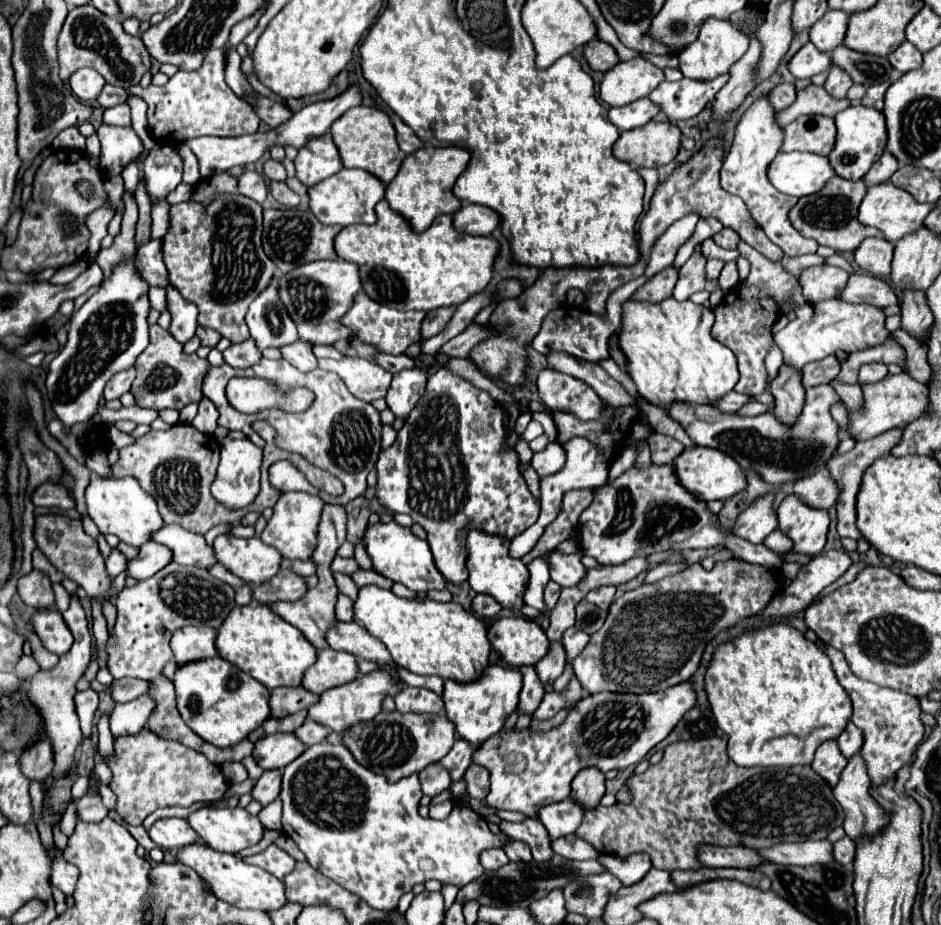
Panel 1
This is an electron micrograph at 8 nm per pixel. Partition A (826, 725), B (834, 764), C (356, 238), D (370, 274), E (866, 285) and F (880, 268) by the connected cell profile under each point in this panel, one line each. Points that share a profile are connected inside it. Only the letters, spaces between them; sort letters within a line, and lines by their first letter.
A
B
C D
E
F

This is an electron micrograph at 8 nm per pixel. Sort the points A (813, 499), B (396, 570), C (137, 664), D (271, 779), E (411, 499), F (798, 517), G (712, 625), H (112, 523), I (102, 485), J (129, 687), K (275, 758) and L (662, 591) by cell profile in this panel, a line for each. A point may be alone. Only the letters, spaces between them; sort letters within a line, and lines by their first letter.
A
B
C
D
E
F
G L
H I
J
K

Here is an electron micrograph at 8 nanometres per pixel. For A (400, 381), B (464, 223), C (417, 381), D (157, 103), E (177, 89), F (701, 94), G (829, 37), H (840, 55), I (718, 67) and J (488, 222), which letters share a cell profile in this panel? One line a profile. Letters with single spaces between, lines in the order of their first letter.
A C
B J
D E
F
G
H
I

